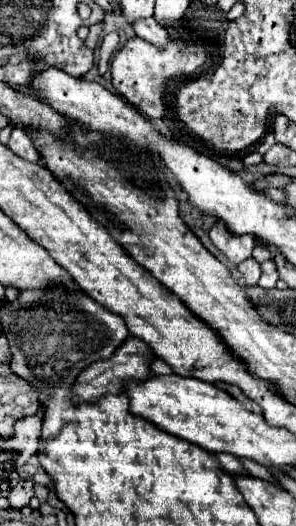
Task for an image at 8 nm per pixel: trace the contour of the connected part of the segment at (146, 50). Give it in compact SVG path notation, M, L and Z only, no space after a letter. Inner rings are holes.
M138 36L128 40L112 58L110 72L112 72L112 86L118 94L122 94L130 104L134 104L142 114L148 118L162 118L164 114L164 92L172 78L190 76L200 64L206 62L210 50L208 44L182 44L172 42L168 48L160 50Z

